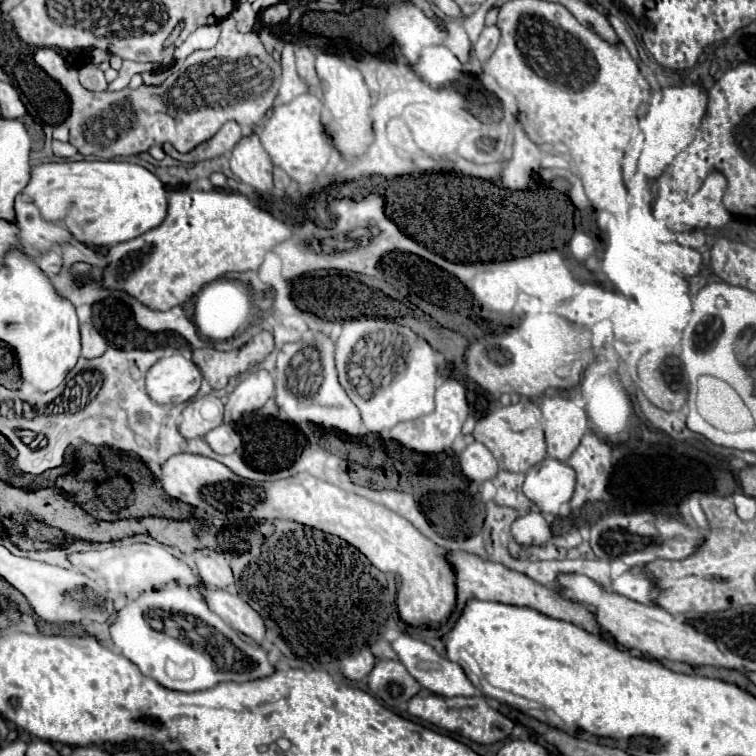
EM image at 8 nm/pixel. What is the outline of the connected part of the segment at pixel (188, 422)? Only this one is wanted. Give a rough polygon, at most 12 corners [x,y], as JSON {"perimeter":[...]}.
{"perimeter":[[191,400],[179,422],[185,438],[201,438],[223,422],[223,400]]}

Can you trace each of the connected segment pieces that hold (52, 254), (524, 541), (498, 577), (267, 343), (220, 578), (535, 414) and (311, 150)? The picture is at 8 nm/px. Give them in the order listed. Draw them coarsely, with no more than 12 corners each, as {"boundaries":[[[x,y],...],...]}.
{"boundaries":[[[57,250],[39,256],[37,264],[45,274],[59,274],[63,266]],[[527,512],[511,524],[521,546],[543,546],[551,528],[539,512]],[[447,550],[457,608],[469,598],[527,606],[599,632],[579,602],[521,572]],[[261,330],[239,350],[193,350],[209,386],[263,362],[273,334]],[[197,550],[199,576],[211,588],[233,584],[229,562],[215,550]],[[529,400],[477,420],[473,436],[507,472],[547,456]],[[321,100],[273,110],[261,144],[295,182],[313,182],[335,142]]]}

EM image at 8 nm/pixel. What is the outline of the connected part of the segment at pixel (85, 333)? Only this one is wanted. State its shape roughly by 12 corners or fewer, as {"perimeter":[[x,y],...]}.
{"perimeter":[[93,324],[81,328],[81,356],[95,358],[107,348]]}

